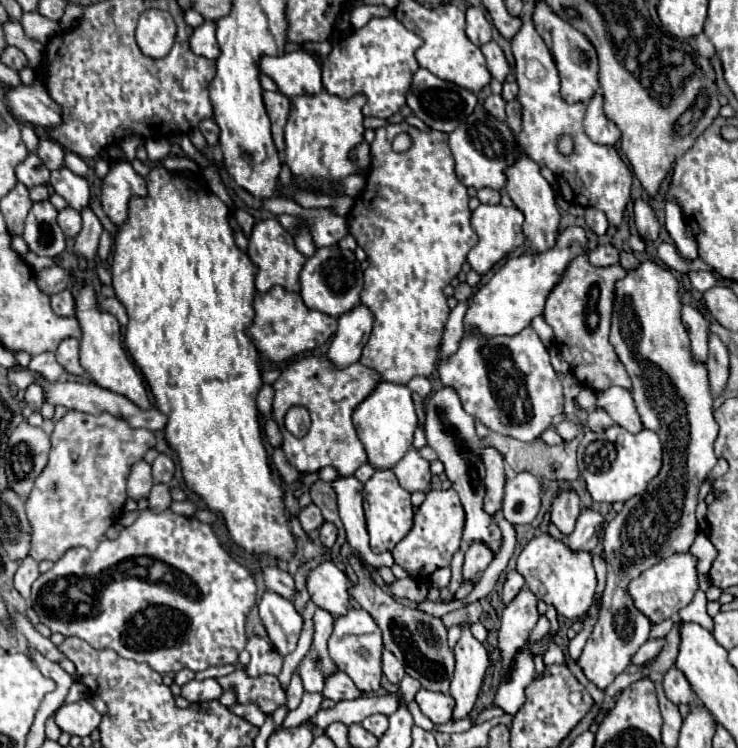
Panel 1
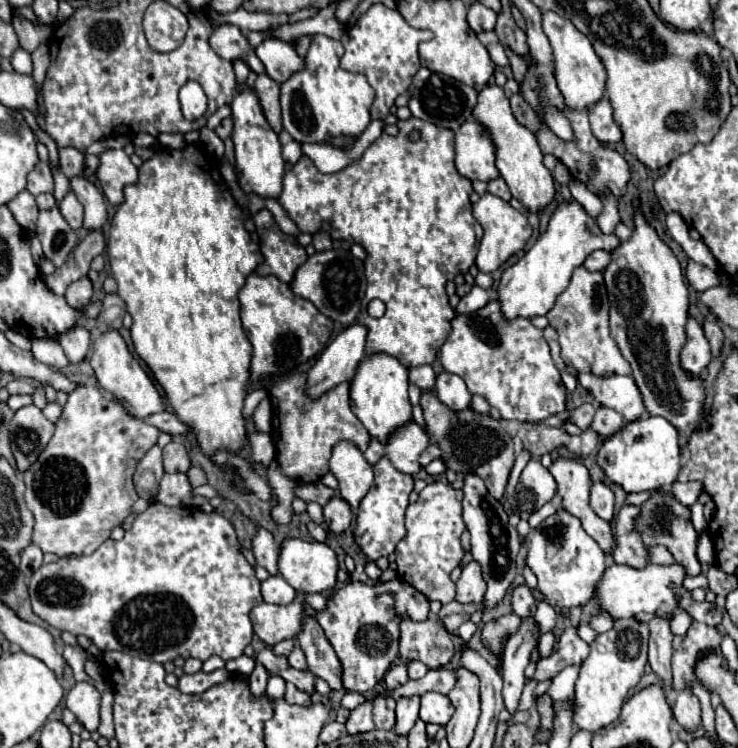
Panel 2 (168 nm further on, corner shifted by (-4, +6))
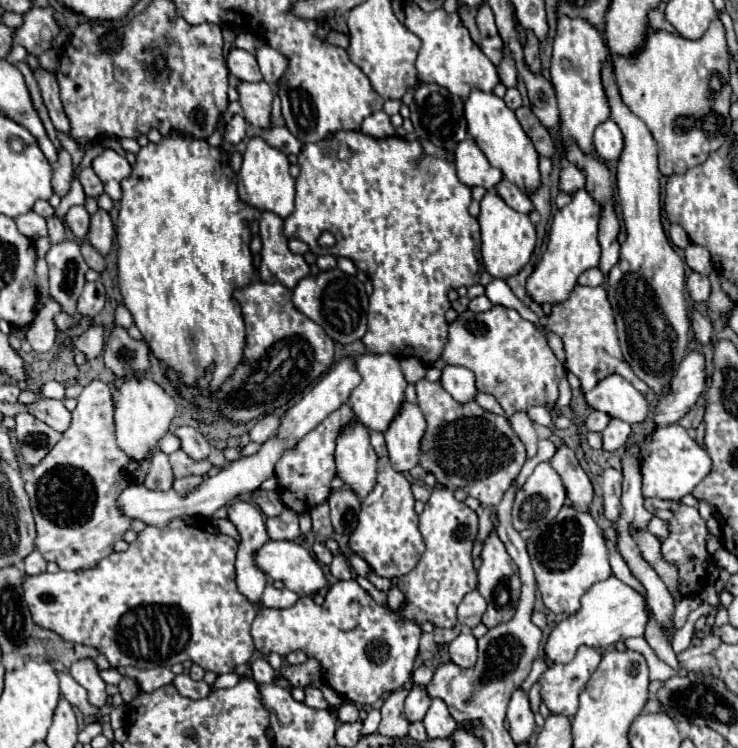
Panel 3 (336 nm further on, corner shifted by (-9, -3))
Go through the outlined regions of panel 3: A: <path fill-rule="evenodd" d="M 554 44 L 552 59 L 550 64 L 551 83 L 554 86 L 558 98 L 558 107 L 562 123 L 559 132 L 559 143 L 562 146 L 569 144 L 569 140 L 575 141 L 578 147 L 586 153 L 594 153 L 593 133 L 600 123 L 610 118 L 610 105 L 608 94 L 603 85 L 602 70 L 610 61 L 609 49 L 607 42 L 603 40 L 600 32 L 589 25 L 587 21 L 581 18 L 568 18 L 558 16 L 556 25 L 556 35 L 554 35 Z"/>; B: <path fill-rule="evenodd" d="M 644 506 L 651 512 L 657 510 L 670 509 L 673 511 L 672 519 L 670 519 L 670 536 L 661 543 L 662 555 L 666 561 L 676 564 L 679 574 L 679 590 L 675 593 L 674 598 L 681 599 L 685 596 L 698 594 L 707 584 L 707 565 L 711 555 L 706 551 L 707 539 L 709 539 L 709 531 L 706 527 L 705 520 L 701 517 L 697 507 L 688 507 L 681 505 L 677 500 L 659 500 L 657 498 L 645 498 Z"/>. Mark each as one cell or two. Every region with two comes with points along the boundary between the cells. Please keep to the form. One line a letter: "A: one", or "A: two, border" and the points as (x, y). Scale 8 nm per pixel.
A: one
B: one

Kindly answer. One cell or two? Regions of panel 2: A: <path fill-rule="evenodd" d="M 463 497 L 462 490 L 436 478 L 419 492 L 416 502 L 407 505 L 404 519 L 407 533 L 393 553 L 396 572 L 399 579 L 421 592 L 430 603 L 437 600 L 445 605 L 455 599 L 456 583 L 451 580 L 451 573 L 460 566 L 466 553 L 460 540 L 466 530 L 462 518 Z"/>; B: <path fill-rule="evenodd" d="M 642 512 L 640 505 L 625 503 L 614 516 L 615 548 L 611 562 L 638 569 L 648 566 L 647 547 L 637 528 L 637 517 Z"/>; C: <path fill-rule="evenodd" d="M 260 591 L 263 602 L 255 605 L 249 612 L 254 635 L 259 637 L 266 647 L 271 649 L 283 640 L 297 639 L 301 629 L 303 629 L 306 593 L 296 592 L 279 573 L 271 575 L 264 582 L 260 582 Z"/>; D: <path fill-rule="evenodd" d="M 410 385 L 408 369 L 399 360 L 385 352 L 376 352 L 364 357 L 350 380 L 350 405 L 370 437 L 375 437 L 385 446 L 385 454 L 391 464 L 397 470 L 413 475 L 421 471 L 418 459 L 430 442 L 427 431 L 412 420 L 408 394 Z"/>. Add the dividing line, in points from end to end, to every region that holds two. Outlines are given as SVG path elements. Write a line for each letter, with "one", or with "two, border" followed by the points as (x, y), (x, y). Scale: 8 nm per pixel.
A: one
B: one
C: two, border (297, 592), (289, 603), (278, 604), (263, 601)
D: two, border (411, 419), (397, 427), (388, 436), (384, 444)

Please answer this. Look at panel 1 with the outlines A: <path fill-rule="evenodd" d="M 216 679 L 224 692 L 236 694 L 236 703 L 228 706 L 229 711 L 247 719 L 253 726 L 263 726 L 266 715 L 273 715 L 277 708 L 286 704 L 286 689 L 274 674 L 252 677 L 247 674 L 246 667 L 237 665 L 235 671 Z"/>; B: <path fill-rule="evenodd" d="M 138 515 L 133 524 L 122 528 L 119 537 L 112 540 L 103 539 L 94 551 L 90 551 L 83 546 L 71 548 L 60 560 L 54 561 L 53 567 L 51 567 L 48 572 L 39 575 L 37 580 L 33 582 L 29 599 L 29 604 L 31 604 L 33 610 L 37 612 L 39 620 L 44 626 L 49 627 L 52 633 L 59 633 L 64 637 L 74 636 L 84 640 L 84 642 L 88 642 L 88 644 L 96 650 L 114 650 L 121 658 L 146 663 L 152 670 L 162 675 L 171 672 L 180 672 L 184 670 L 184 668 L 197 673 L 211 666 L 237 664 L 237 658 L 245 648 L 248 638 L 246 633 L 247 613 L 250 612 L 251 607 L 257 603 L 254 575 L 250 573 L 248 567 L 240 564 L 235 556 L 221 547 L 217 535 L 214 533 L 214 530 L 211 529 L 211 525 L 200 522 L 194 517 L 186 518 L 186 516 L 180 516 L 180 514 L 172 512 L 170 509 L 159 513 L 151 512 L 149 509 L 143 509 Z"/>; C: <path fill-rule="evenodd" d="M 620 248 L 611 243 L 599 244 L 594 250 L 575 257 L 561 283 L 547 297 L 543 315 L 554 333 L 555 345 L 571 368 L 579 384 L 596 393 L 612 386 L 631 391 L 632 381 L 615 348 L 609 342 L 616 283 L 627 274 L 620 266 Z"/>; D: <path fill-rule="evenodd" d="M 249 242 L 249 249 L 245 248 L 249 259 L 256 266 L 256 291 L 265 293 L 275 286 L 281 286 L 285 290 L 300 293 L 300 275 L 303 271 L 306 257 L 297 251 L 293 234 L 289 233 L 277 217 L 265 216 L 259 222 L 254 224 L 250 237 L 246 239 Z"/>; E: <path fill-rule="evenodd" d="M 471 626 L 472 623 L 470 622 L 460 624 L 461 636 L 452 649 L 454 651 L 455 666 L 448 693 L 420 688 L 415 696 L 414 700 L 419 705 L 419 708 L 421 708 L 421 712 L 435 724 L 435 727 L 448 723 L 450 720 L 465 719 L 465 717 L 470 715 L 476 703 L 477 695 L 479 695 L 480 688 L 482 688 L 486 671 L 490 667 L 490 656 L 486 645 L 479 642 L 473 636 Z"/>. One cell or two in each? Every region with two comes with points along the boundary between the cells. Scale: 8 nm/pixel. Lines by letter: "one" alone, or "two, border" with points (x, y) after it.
A: two, border (236, 703), (253, 702), (266, 714)
B: one
C: two, border (587, 252), (588, 260), (593, 265), (617, 264)
D: one
E: two, border (448, 692), (454, 700), (452, 719)

